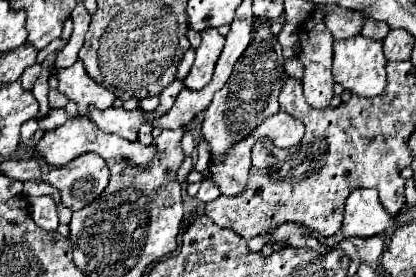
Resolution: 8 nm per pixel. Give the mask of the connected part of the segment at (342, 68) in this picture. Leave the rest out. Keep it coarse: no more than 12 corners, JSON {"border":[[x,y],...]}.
{"border":[[334,42],[334,82],[352,96],[386,86],[382,42]]}

